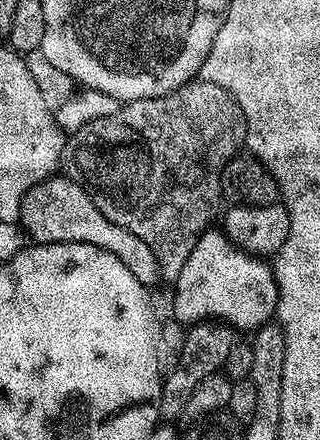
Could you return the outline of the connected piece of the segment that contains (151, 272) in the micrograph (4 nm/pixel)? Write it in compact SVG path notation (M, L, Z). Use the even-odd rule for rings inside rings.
M54 174L39 186L31 189L27 198L23 200L19 223L22 229L38 244L83 242L91 246L99 246L99 250L107 250L107 254L115 254L115 258L119 258L119 262L123 262L123 266L127 266L127 270L131 270L131 274L135 274L135 278L139 278L139 282L145 288L153 290L156 289L156 284L162 283L159 262L155 258L155 254L151 254L151 246L147 246L147 242L143 242L137 235L131 234L131 230L123 230L123 226L112 224L101 213L99 206L95 206L95 202L91 202L91 198L87 198L83 186L71 182L64 174Z

